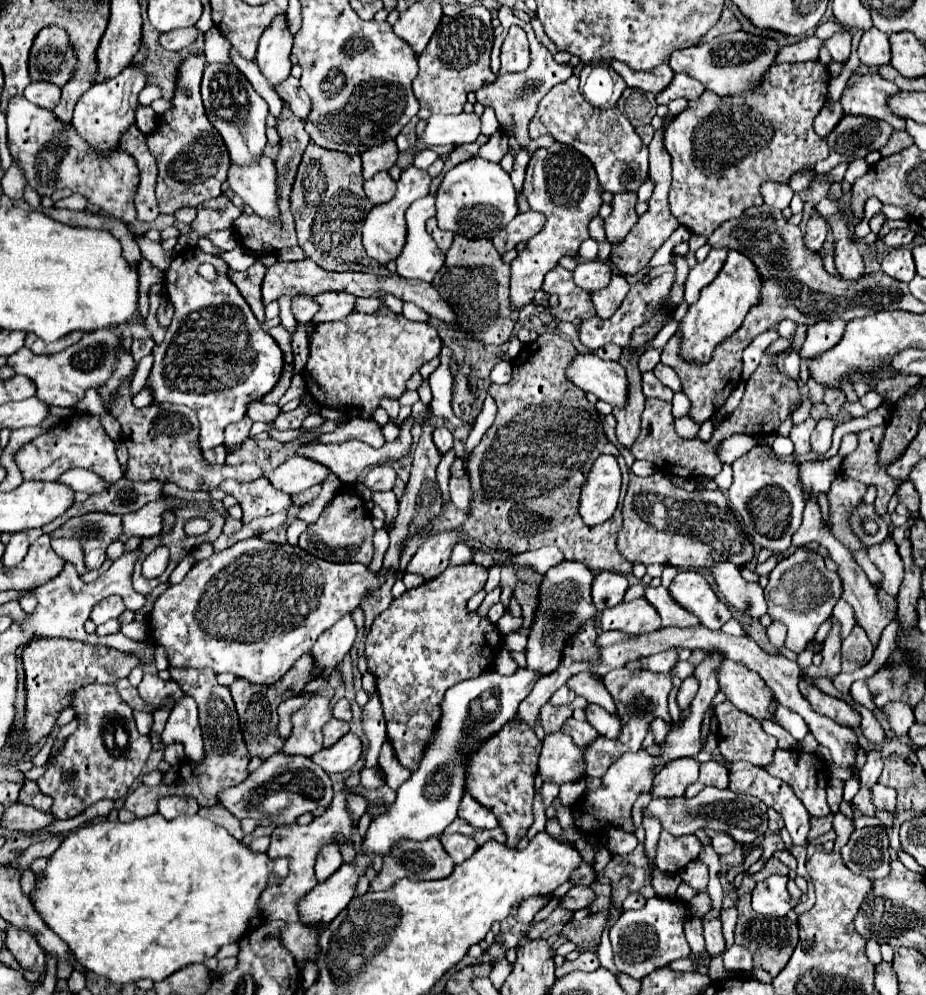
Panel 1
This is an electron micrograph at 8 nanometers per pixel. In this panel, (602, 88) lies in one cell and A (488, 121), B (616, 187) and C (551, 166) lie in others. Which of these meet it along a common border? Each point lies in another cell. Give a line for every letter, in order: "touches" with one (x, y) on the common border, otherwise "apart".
A: apart
B: touches (588, 101)
C: apart

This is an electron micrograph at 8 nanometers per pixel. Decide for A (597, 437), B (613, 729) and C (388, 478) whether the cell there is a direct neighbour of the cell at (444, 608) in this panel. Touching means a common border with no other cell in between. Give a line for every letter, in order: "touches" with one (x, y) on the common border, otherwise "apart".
A: touches (437, 575)
B: apart
C: apart

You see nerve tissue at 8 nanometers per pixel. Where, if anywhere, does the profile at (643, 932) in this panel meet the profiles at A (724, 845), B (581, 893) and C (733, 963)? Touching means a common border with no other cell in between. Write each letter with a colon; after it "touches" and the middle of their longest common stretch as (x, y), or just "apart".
A: apart
B: apart
C: apart

